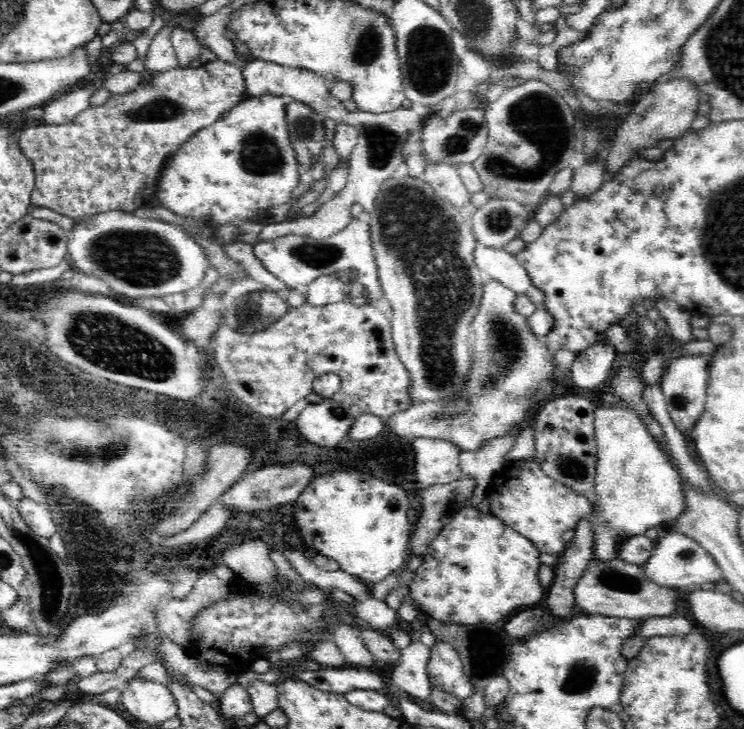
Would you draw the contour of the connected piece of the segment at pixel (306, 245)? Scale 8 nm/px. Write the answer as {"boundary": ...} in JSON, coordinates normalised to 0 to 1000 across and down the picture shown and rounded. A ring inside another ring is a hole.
{"boundary":[[[476,300],[470,302],[470,307],[462,316],[435,329],[425,329],[409,322],[382,322],[367,331],[347,331],[340,337],[340,346],[363,376],[382,385],[390,395],[411,392],[430,379],[472,370],[478,379],[476,385],[485,387],[493,398],[493,412],[505,414],[516,406],[513,406],[515,396],[509,387],[499,332],[496,306]]]}

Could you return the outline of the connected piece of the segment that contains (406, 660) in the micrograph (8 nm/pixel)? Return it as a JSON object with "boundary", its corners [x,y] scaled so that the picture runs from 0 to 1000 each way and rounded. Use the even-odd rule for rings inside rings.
{"boundary":[[[567,878],[552,881],[547,889],[539,892],[538,905],[528,914],[527,925],[520,933],[524,944],[539,956],[548,952],[562,960],[578,963],[579,940],[577,922],[573,919],[578,897],[579,890]]]}

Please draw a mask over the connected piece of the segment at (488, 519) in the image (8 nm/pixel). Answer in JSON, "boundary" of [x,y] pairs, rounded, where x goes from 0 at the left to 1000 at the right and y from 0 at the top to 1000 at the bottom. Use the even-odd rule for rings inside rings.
{"boundary":[[[625,687],[569,760],[569,772],[550,802],[551,816],[565,840],[594,855],[667,857],[734,819],[723,791],[723,765],[726,756],[712,739],[680,722],[664,704],[645,704]]]}

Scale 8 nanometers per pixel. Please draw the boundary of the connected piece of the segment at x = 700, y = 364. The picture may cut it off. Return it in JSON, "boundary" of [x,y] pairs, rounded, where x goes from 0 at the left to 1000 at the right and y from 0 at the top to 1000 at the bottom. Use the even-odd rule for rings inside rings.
{"boundary":[[[919,487],[901,494],[901,499],[892,505],[887,528],[901,572],[910,588],[927,602],[927,590],[938,579],[938,573],[946,567],[950,550],[950,521],[953,517],[953,499],[957,487]]]}

